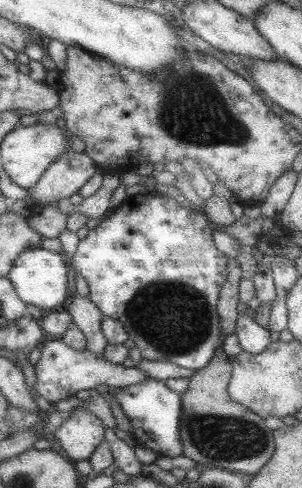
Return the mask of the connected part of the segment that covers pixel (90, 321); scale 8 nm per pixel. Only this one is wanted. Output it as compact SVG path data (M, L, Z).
M74 292L67 301L66 310L72 315L73 322L85 334L87 350L103 357L108 341L102 332L104 314L100 312L98 306L91 298L82 297L78 292Z

